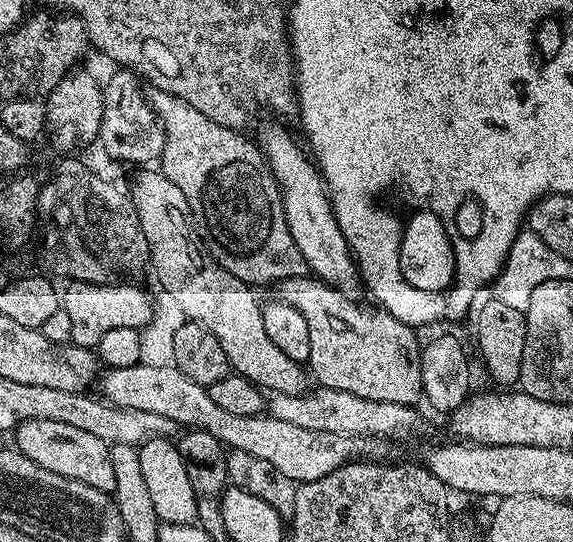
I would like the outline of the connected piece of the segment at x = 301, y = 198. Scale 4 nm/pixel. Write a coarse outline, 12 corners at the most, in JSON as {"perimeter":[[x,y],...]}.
{"perimeter":[[282,127],[260,146],[292,241],[314,278],[345,295],[356,256],[321,171]]}

